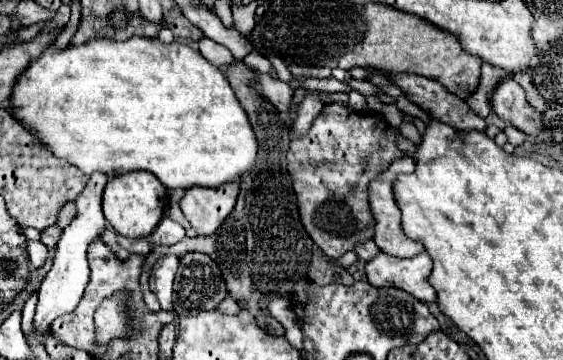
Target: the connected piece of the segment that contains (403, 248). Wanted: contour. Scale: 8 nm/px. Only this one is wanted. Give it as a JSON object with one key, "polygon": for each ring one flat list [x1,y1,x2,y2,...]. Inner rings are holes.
{"polygon":[[400,157,398,161,394,161,390,165,390,169,386,169,386,173,380,173,376,179,370,181,368,185,368,201,370,201,370,209,372,209,372,215,374,215,374,221,376,221,376,227,374,227,374,243,378,245,380,251,392,255,392,257,414,257,418,253,424,251,422,243,420,241,410,241,404,233,402,233,402,227,400,227,400,209,394,201,394,195,392,195,392,183,396,179,398,173,412,173,414,171,414,159,412,157]]}

